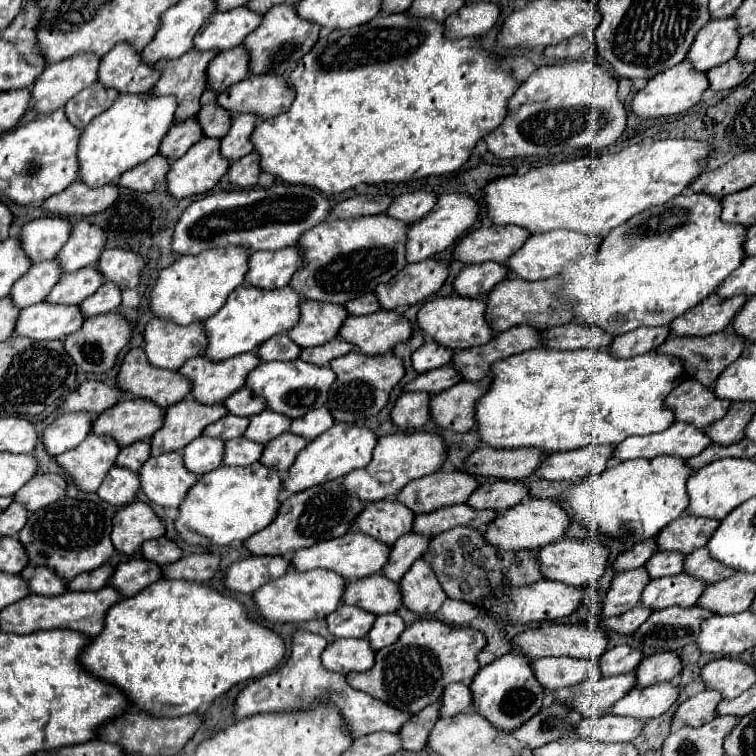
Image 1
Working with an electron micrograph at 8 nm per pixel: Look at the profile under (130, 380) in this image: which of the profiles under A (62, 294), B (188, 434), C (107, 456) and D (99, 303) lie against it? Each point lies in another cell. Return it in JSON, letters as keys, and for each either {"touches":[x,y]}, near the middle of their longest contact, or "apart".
{"A":"apart","B":{"touches":[177,401]},"C":"apart","D":"apart"}

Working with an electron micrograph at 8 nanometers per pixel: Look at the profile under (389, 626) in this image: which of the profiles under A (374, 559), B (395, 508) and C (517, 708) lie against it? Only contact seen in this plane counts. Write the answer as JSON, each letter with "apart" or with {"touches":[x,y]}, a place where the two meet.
{"A":"apart","B":"apart","C":"apart"}

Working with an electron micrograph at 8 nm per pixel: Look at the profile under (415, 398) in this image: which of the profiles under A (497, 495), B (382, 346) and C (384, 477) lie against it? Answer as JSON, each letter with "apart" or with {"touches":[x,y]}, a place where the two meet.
{"A":"apart","B":"apart","C":{"touches":[409,431]}}

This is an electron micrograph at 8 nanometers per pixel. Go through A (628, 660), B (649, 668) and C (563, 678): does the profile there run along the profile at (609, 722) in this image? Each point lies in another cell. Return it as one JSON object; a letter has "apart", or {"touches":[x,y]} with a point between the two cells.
{"A":"apart","B":"apart","C":"apart"}

